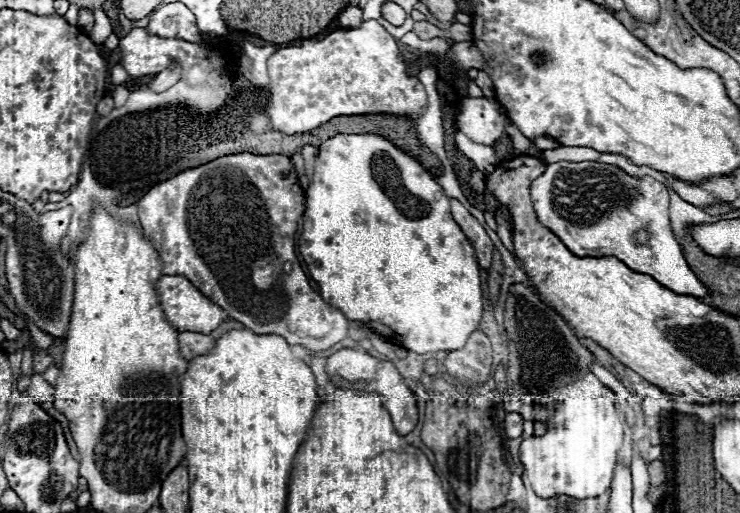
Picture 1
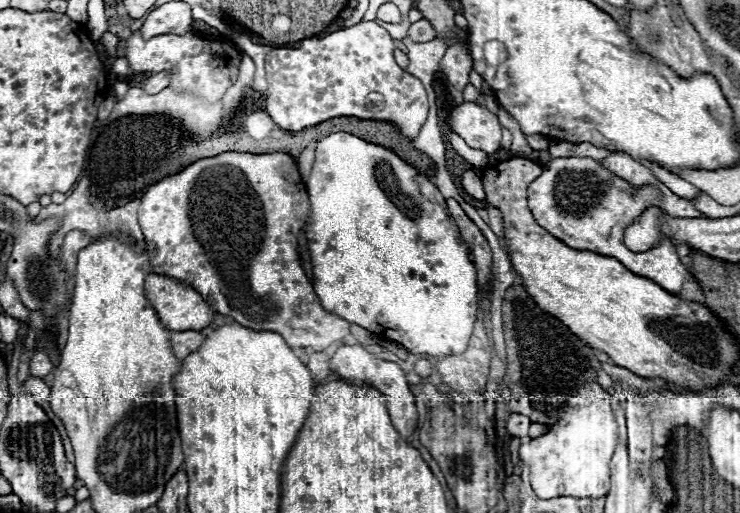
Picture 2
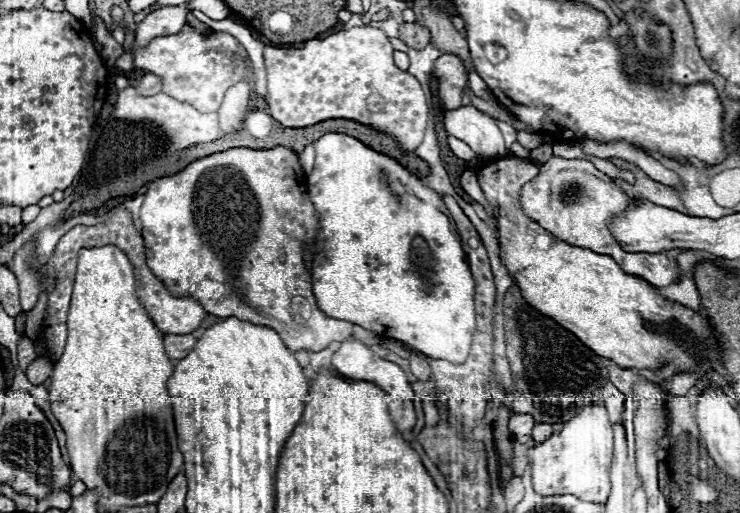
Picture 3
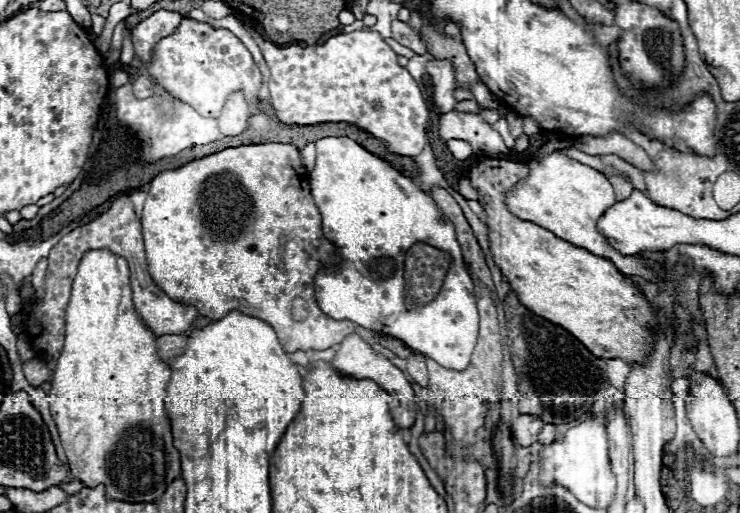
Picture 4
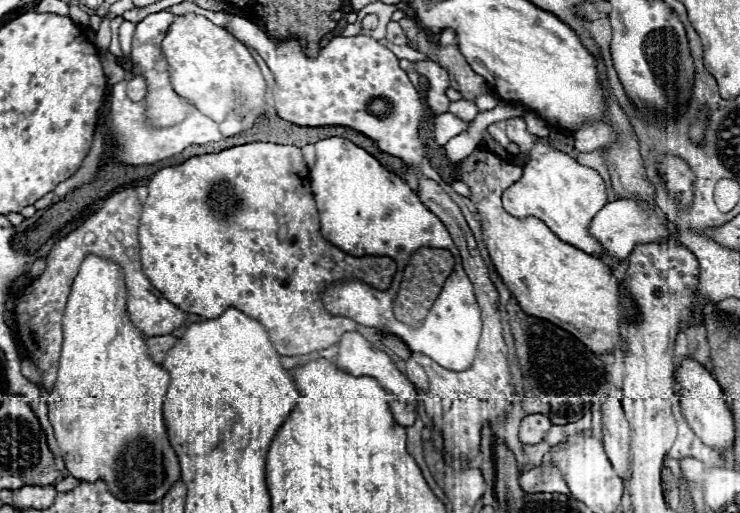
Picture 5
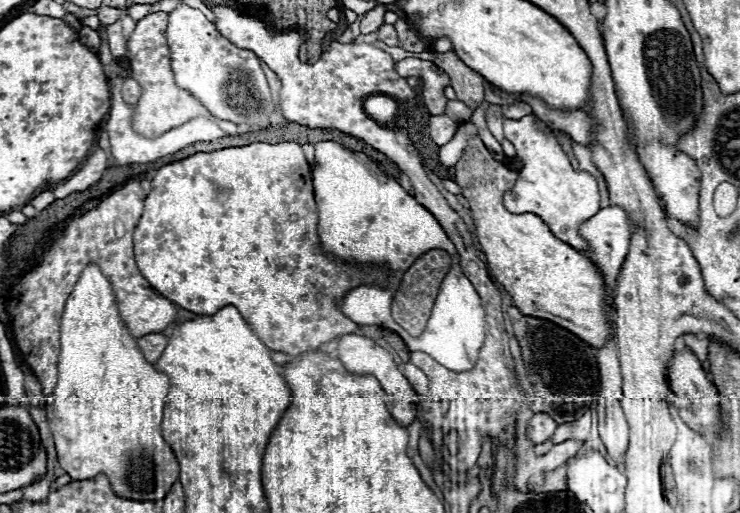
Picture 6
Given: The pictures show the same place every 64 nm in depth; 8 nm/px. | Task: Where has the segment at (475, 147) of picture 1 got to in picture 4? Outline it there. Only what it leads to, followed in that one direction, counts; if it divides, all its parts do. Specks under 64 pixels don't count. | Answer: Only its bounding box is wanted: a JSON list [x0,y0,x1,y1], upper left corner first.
[446,138,472,160]

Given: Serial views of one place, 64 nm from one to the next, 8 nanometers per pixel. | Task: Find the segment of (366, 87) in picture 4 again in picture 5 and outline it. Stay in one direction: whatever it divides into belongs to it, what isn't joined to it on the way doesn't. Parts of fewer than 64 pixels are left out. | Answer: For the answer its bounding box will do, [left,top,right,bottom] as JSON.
[226,12,424,168]

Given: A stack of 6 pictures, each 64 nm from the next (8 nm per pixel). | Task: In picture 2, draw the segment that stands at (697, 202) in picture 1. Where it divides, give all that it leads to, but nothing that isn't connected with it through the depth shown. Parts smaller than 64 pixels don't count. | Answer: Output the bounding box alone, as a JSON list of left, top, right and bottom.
[642,160,698,200]

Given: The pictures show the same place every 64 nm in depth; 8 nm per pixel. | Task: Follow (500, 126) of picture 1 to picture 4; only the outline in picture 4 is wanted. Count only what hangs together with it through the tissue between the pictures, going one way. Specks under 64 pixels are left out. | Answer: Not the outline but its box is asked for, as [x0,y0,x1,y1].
[438,112,510,156]

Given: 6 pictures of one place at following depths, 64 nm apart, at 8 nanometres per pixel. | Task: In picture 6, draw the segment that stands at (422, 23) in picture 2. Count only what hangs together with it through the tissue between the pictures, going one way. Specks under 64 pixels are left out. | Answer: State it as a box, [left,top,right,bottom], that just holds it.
[378,24,398,46]

